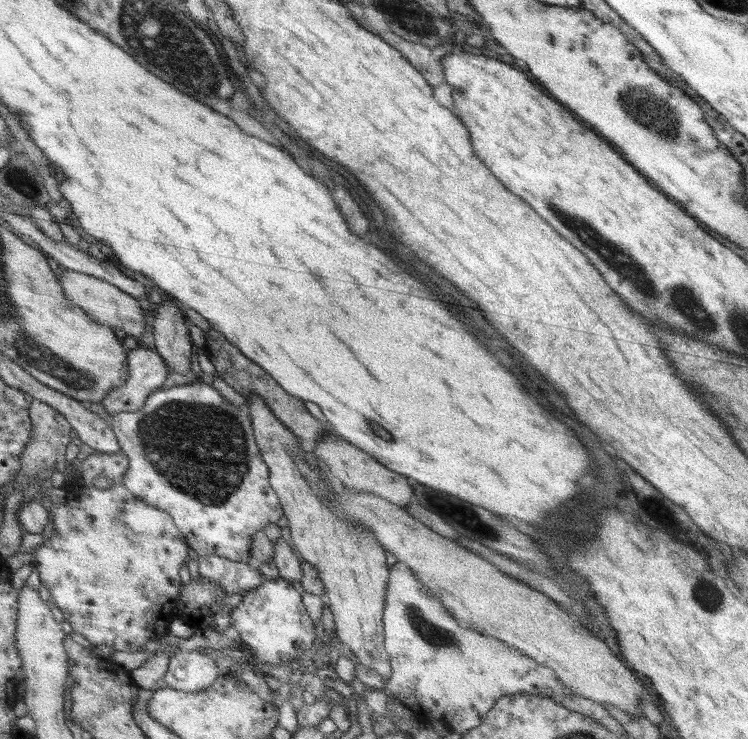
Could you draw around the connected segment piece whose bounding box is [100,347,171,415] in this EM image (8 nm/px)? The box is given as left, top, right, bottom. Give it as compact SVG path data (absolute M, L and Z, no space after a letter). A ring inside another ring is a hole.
M148 347L130 350L125 363L126 382L120 388L110 390L100 402L110 415L141 410L148 396L160 389L166 377L171 375L164 358Z

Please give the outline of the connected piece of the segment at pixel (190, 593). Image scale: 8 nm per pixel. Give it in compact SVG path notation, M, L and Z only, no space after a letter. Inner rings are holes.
M200 574L198 581L191 580L189 585L184 586L181 583L174 615L184 618L187 612L188 614L203 614L203 625L224 633L231 626L231 619L228 617L231 610L224 608L217 600L227 593L221 586Z

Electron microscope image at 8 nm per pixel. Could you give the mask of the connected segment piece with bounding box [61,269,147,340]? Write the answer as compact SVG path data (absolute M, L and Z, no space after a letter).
M65 269L61 276L61 283L67 298L81 306L82 310L85 310L94 322L122 328L127 336L134 336L141 340L141 336L146 332L147 318L145 316L146 309L142 307L139 299L131 297L130 294L126 294L105 280L76 270Z

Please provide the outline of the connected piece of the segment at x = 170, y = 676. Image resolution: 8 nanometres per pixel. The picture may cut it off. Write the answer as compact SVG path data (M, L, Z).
M185 647L172 656L163 680L170 688L198 692L216 680L218 671L218 663L209 656Z

